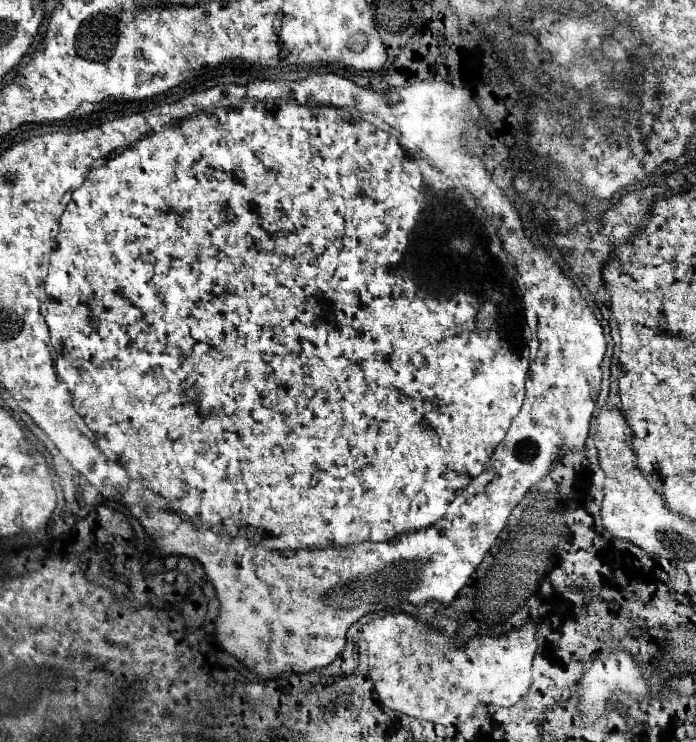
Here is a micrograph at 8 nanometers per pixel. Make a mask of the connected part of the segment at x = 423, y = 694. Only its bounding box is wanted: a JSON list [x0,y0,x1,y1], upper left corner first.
[364,614,536,724]

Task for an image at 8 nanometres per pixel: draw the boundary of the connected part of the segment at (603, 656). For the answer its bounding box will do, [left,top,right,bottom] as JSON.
[580,650,648,718]

